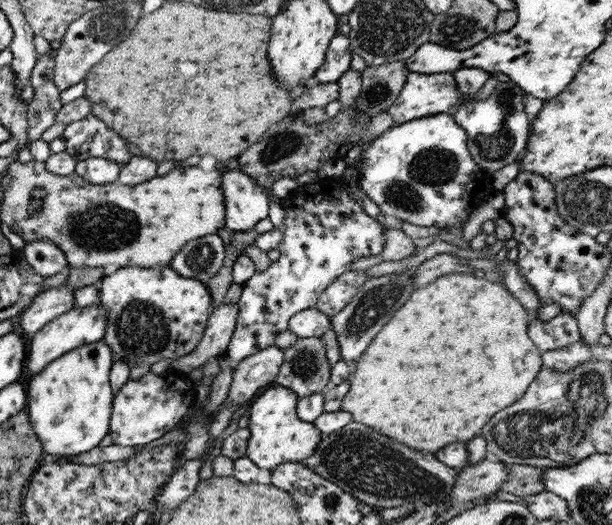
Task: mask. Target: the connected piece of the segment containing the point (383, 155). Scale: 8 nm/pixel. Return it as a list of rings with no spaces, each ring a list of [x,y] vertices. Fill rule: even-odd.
[[[439,113],[395,125],[375,139],[365,152],[361,152],[358,184],[384,215],[419,226],[433,226],[438,230],[446,228],[446,237],[454,238],[455,233],[462,232],[464,223],[474,212],[469,210],[469,206],[473,204],[471,194],[479,186],[477,172],[481,174],[483,171],[479,167],[467,148],[467,131],[455,122],[452,114]]]

